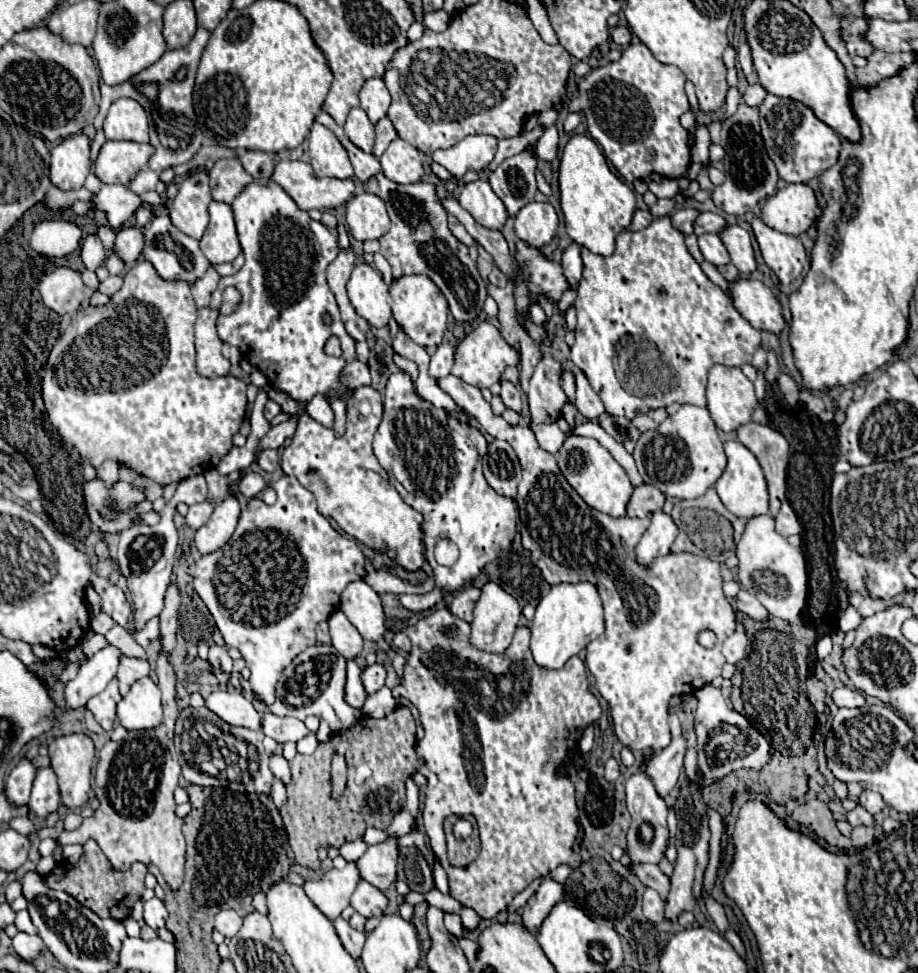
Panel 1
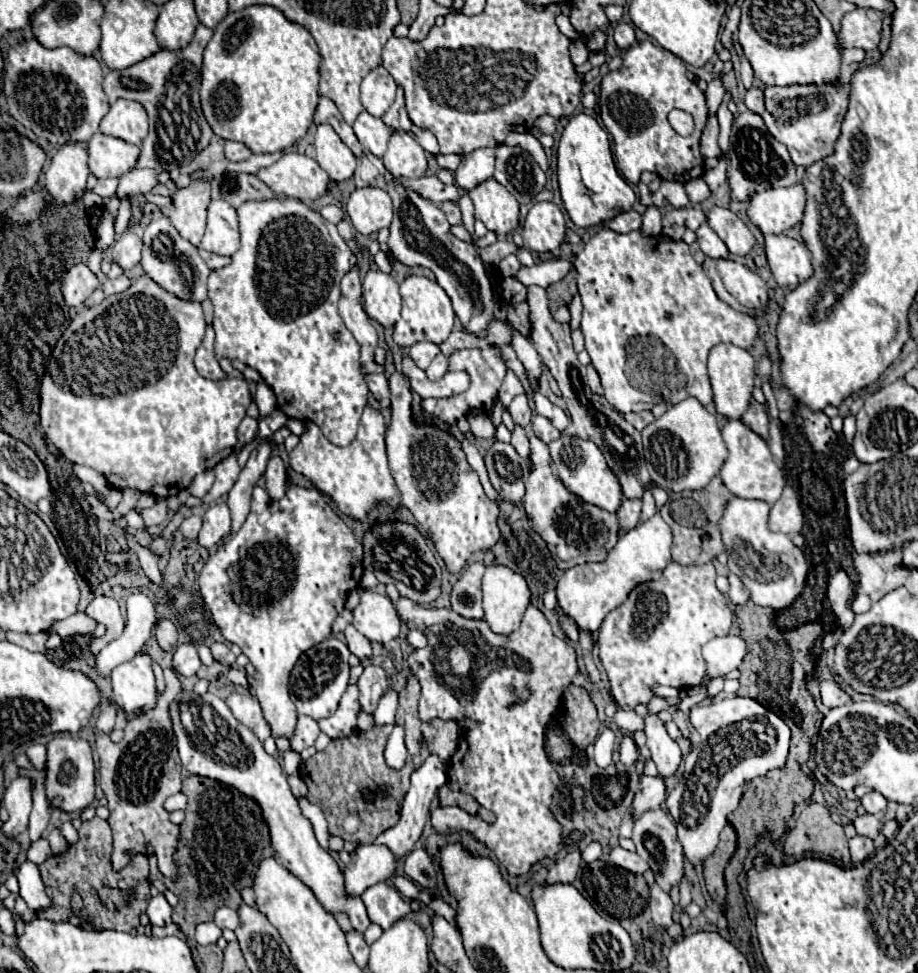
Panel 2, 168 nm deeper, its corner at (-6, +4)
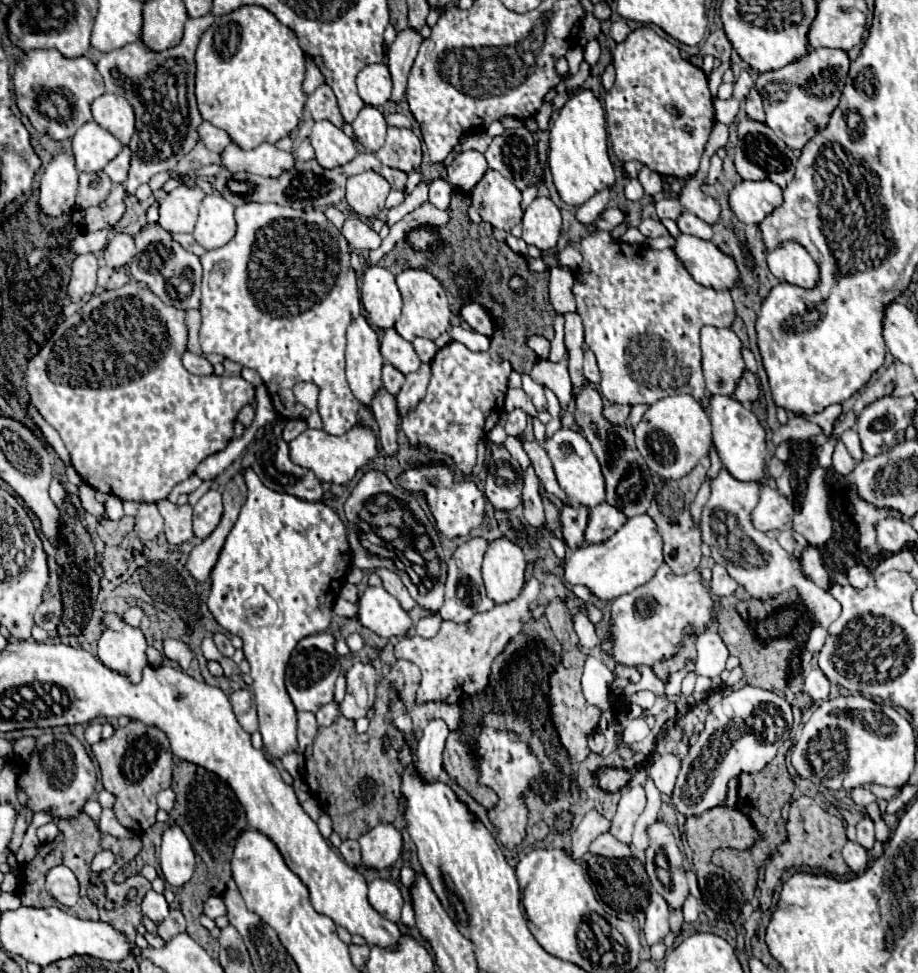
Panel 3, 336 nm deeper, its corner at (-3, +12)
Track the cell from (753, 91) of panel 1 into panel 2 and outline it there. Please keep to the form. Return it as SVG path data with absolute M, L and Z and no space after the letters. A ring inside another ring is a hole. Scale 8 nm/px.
M749 88L747 94L745 94L745 104L751 112L755 114L761 114L765 110L765 104L763 104L763 90L761 88Z

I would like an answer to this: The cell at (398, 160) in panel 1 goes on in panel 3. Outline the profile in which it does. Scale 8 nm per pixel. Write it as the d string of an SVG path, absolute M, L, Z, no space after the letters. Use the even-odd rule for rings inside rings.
M388 128L386 144L376 152L376 158L390 168L412 172L422 162L420 138L406 128Z

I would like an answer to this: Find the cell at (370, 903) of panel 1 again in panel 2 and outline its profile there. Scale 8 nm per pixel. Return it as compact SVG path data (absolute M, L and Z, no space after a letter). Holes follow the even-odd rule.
M377 882L361 894L361 900L367 908L369 920L379 924L383 930L389 928L397 918L409 916L411 908L403 902L399 890L389 886L387 882Z

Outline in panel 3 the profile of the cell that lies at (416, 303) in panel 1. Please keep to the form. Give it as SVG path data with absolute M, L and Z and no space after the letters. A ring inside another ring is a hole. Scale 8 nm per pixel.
M404 270L402 274L396 276L396 284L400 288L404 306L402 306L402 316L396 322L396 332L412 342L414 336L422 336L428 340L436 340L442 332L446 332L446 328L450 326L450 308L448 308L448 298L446 298L446 290L442 288L442 284L426 270Z

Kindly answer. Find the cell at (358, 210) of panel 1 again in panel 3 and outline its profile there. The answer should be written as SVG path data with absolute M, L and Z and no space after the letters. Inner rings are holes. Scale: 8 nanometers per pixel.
M374 170L350 176L346 182L348 206L362 218L376 218L384 210L390 184Z

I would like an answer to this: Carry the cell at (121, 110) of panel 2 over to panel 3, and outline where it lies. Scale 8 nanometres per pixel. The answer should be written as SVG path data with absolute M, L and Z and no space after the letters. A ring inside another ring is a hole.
M102 94L92 102L94 122L116 136L124 146L134 134L134 110L118 94Z

